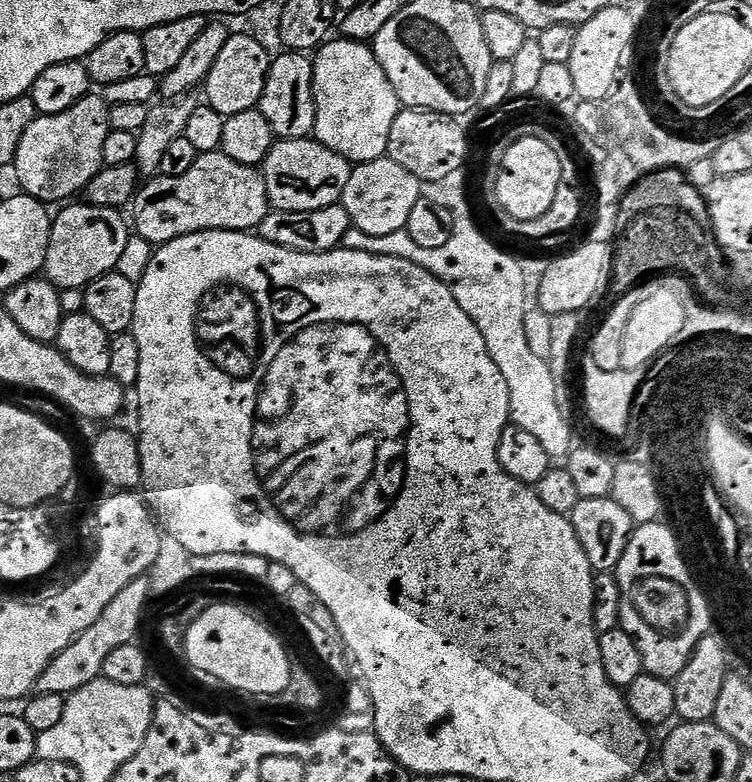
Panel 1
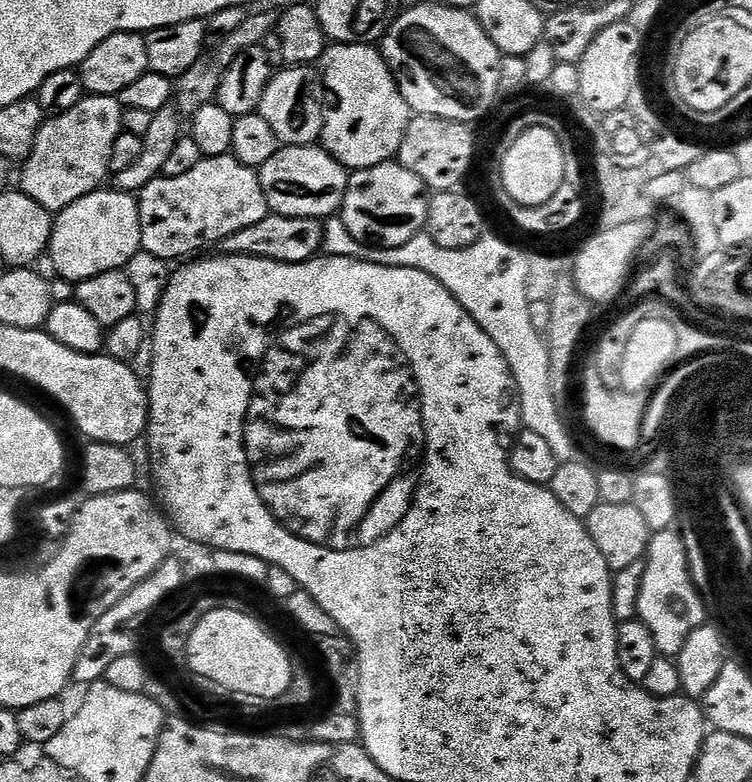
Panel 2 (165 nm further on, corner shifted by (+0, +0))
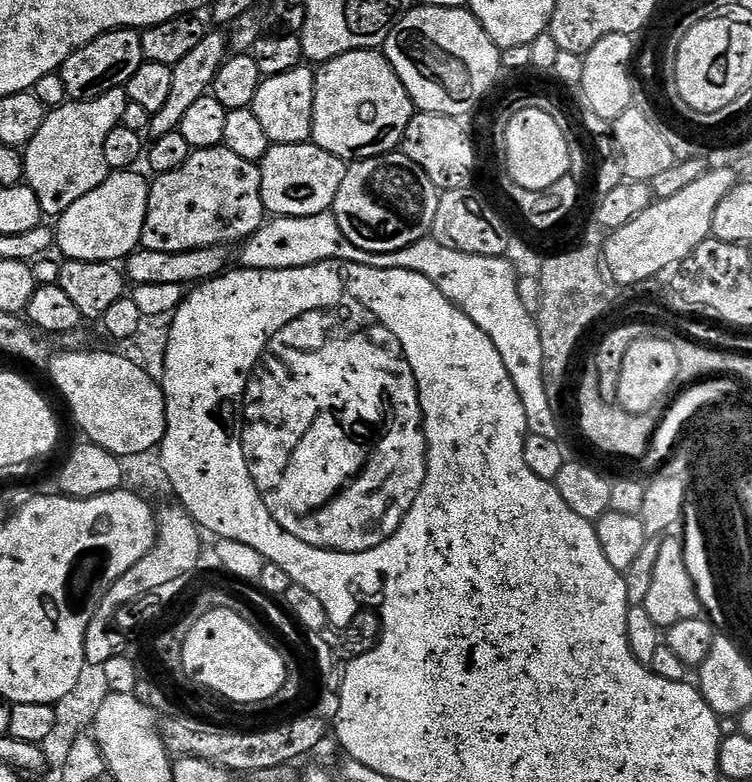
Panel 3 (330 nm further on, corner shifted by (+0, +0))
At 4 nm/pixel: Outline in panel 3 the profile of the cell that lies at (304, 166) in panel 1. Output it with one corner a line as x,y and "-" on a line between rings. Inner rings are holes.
272,144
259,161
262,202
273,217
320,215
331,209
348,164
317,144

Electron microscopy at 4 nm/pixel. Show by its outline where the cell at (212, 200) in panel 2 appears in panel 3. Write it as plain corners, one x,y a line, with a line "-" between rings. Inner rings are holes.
229,148
193,151
180,169
157,180
148,194
148,213
140,239
147,250
194,252
220,245
239,245
266,223
260,165
238,158

